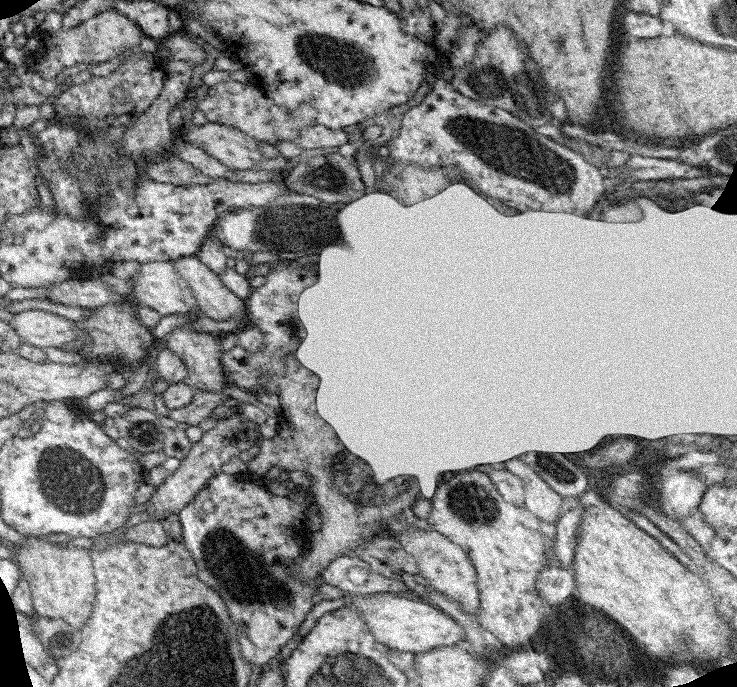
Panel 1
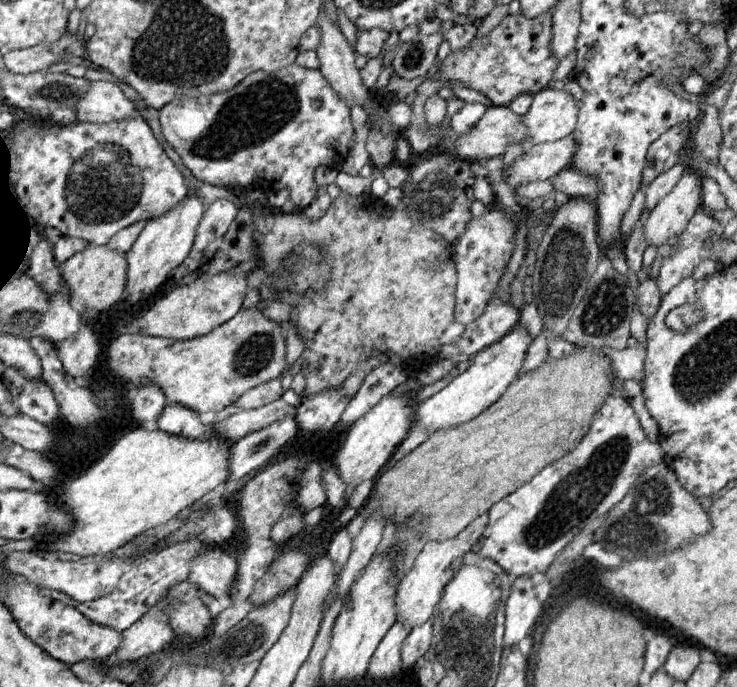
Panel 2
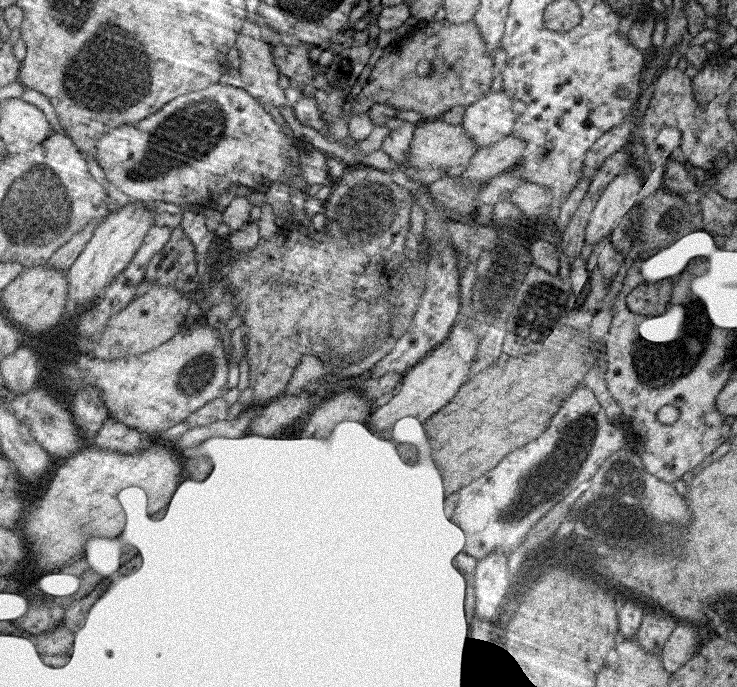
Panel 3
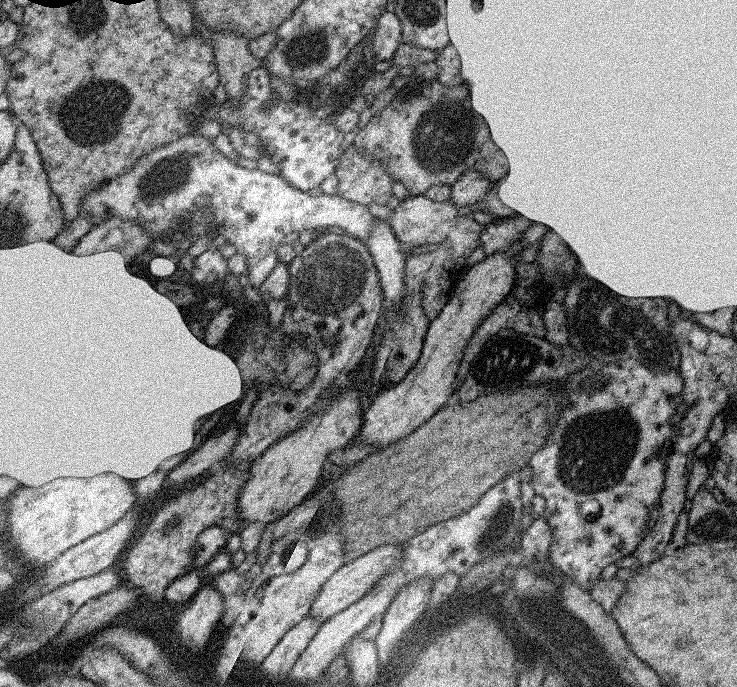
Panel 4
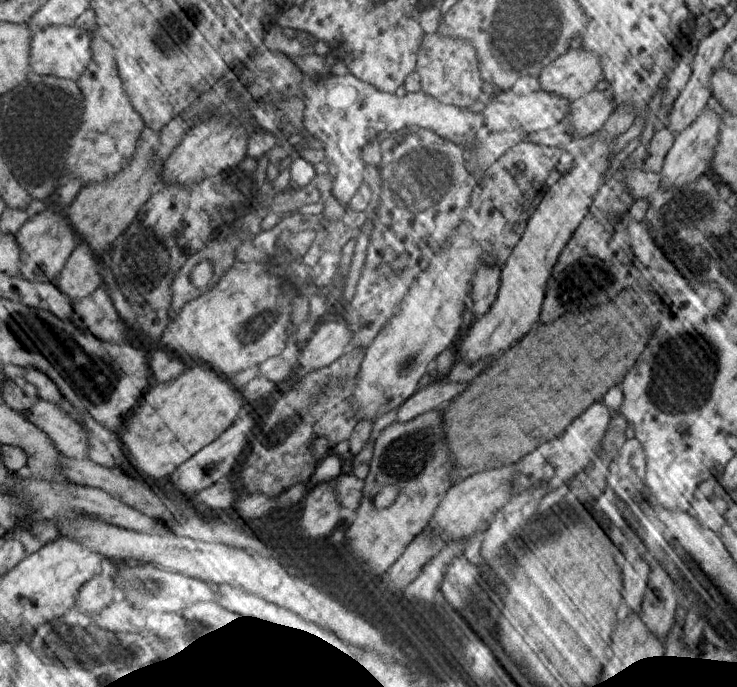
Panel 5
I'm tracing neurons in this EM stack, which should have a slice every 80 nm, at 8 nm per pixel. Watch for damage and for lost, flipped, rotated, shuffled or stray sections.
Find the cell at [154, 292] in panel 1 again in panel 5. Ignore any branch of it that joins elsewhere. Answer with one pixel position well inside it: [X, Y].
[573, 76]

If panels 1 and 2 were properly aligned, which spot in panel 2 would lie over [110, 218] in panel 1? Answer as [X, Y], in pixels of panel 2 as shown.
[626, 94]

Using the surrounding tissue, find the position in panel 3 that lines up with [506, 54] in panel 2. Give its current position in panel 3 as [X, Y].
[434, 68]

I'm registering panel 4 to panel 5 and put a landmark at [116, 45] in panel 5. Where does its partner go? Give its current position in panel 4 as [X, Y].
[36, 124]

